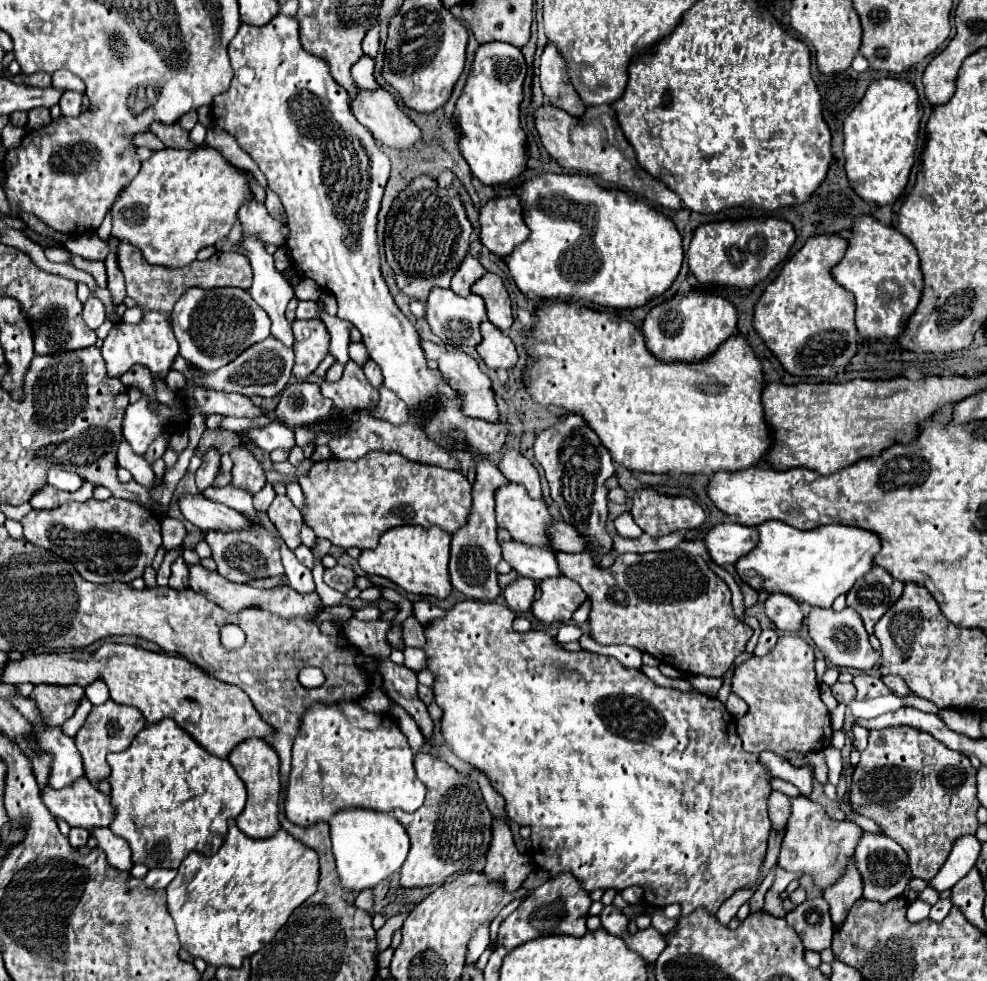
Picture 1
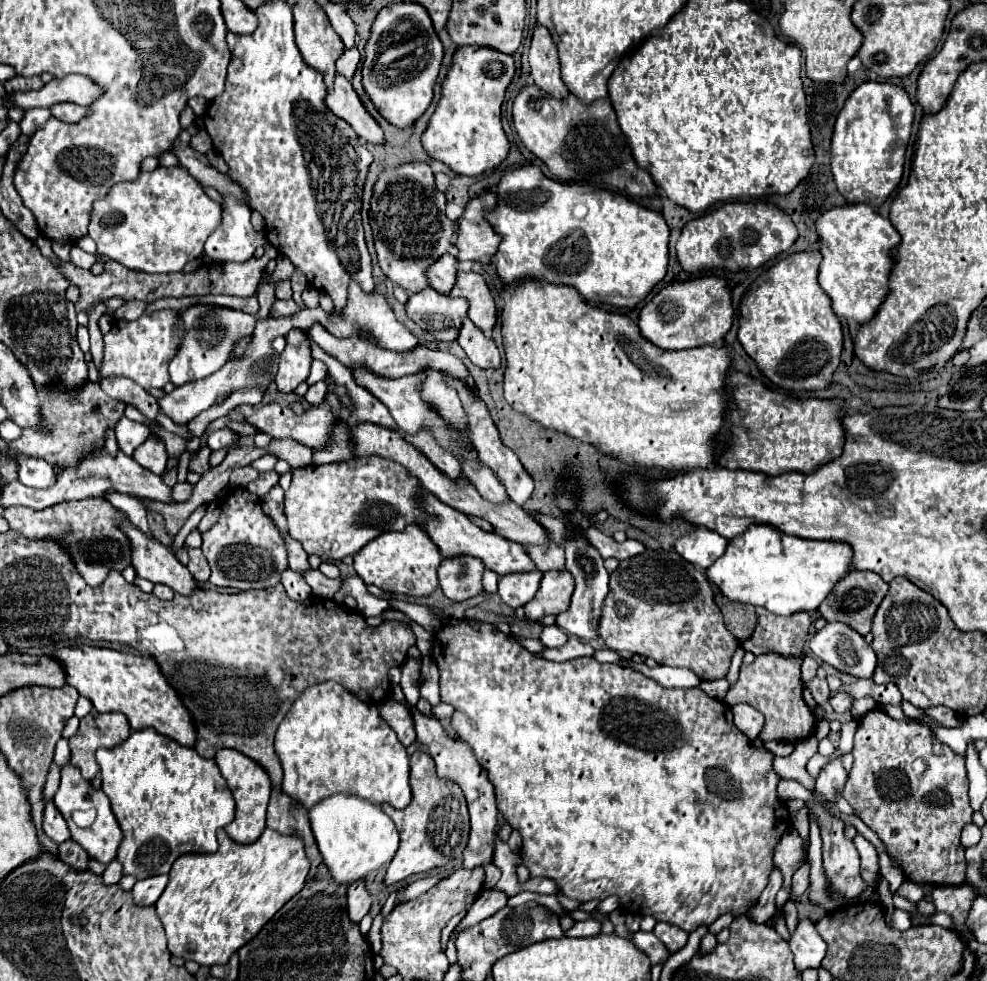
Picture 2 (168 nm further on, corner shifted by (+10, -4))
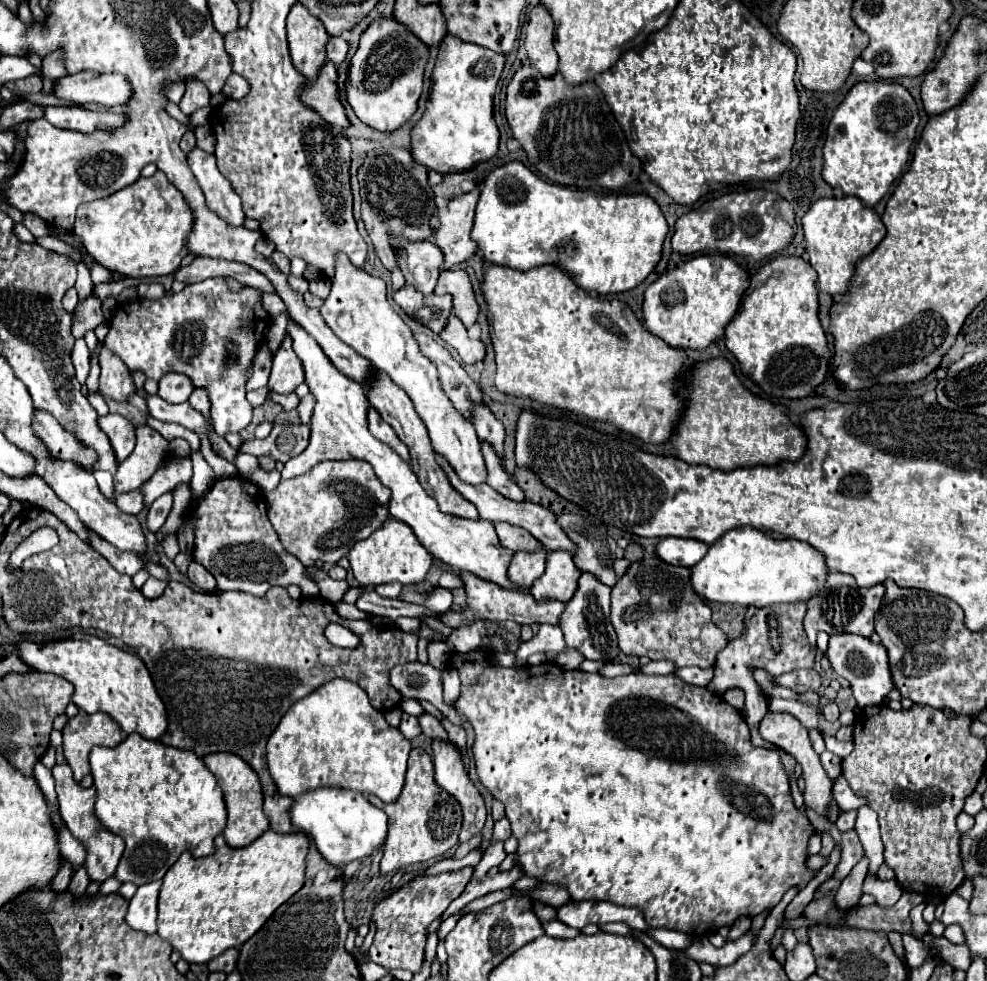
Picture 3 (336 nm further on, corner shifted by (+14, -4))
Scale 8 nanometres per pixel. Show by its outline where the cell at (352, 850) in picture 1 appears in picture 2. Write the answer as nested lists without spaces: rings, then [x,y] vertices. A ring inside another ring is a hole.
[[[334,795],[322,799],[308,811],[308,817],[318,849],[336,883],[350,885],[364,879],[370,871],[388,865],[398,851],[400,839],[392,819],[386,817],[378,805],[366,803],[354,795]]]

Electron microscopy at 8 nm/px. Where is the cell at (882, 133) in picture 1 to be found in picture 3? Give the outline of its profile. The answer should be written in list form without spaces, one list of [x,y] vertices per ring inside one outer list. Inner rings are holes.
[[[882,81],[856,83],[828,123],[822,149],[824,181],[844,195],[858,197],[868,207],[876,205],[904,173],[918,123],[918,105],[902,85]]]

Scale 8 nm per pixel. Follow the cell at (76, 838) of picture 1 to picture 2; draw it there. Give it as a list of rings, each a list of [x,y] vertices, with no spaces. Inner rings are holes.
[[[68,839],[68,841],[64,841],[64,843],[60,843],[58,845],[58,857],[64,861],[64,863],[68,863],[70,867],[82,867],[82,869],[86,869],[88,865],[86,865],[86,861],[88,861],[88,853],[78,845],[78,843],[74,843],[72,839]]]

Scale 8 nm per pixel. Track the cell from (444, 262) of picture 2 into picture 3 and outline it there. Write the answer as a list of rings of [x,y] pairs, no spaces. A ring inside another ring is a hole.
[[[392,235],[390,241],[398,259],[398,267],[406,277],[406,285],[430,295],[436,287],[444,259],[440,249],[432,241],[410,241],[398,235]]]

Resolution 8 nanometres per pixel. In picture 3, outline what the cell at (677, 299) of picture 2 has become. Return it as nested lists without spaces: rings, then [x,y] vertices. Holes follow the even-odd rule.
[[[698,255],[686,263],[668,269],[660,279],[656,279],[644,293],[644,325],[650,333],[658,335],[672,347],[684,349],[706,349],[718,335],[724,333],[724,327],[738,311],[740,299],[750,285],[748,273],[726,255]]]

